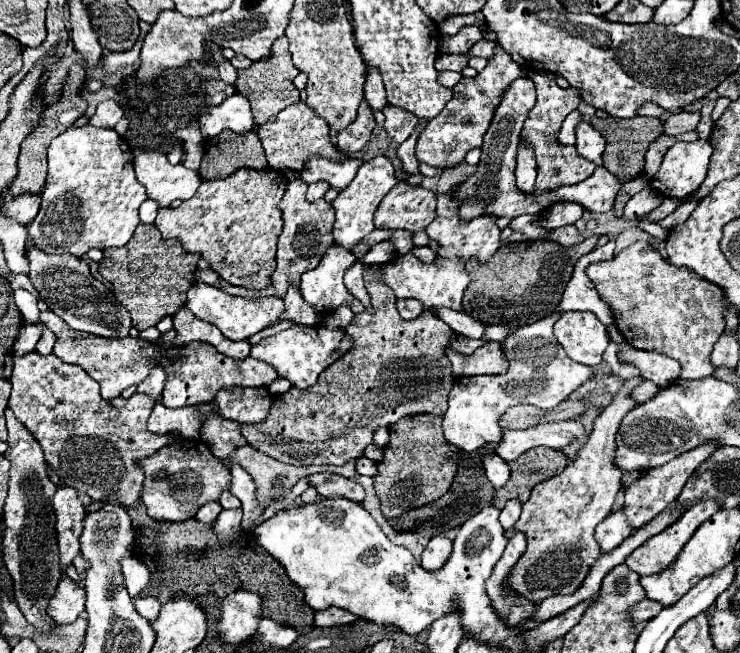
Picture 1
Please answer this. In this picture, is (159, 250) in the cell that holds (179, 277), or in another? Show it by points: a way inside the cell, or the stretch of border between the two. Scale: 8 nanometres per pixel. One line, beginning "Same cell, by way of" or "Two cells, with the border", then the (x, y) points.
Same cell, by way of (168, 272)

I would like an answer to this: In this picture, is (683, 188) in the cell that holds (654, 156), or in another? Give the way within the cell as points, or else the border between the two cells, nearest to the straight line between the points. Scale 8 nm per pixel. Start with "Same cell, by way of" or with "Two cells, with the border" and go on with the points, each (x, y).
Two cells, with the border (650, 179), (656, 175), (656, 172), (658, 172), (662, 165), (666, 152), (676, 142), (696, 141), (698, 139)

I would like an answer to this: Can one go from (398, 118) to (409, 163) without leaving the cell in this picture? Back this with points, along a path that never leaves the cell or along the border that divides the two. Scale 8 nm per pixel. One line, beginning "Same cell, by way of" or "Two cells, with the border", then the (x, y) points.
Two cells, with the border (399, 145), (402, 144), (402, 142), (405, 142), (405, 139), (408, 139), (415, 132), (416, 126), (419, 124), (419, 120)

